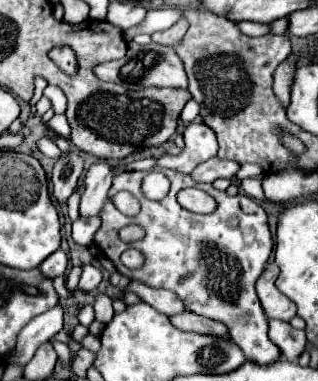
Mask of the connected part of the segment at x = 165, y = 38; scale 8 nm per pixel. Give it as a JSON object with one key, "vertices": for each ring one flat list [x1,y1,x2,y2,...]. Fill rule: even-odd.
{"vertices":[[180,21,180,23,176,23,174,27,170,27,170,29,166,29,166,31,154,33,154,35,152,35,152,41,154,41,154,43,162,43,162,45,176,45,176,43,184,37,186,29,188,29,188,21]]}

